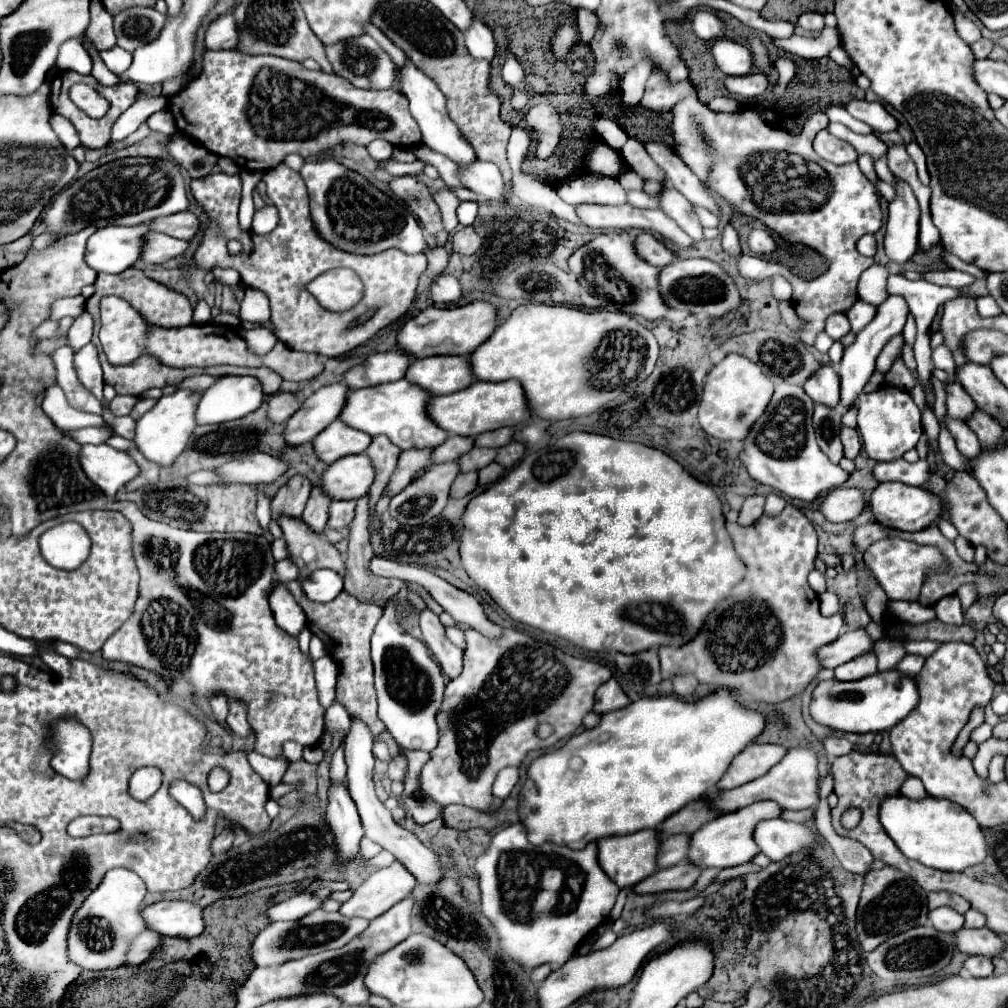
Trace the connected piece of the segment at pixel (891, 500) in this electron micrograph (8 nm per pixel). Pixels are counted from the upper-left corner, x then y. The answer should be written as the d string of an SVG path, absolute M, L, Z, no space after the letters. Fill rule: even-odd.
M881 482L871 492L869 508L871 508L871 512L879 524L885 524L885 526L897 528L897 530L907 530L907 532L923 530L923 528L935 524L935 520L941 516L941 502L937 496L929 494L923 488L907 486L901 482Z

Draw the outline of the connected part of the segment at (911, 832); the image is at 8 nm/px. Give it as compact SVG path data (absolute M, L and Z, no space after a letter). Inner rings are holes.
M903 794L885 796L879 808L879 820L897 848L911 860L945 872L963 872L985 860L985 836L979 822L961 806L943 798L913 800Z

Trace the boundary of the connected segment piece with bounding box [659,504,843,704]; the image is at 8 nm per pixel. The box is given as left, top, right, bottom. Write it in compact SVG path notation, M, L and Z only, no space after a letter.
M787 504L777 516L761 514L761 518L749 526L735 522L727 524L727 530L733 538L737 554L747 564L745 580L739 584L739 590L731 598L721 602L717 610L707 616L705 628L695 636L695 640L681 648L659 648L661 676L663 680L671 680L681 674L691 674L701 684L729 688L755 702L777 704L799 694L821 670L815 658L815 650L833 642L843 632L843 616L821 616L819 596L807 584L807 576L815 568L817 534L801 510Z

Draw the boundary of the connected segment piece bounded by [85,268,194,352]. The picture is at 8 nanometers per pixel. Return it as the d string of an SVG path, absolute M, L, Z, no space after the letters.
M127 268L125 272L121 274L99 274L97 280L95 280L95 294L87 300L85 308L87 312L93 316L95 320L95 330L93 330L93 344L97 346L97 350L101 352L101 346L99 346L99 338L97 338L97 330L99 330L99 300L101 296L107 296L107 294L115 294L115 296L121 296L125 298L129 304L133 304L133 308L137 308L145 318L147 322L151 324L157 324L157 326L163 326L163 328L184 327L189 324L193 324L193 307L190 304L187 297L183 294L177 294L169 288L165 288L163 284L147 278L141 270L137 268Z

